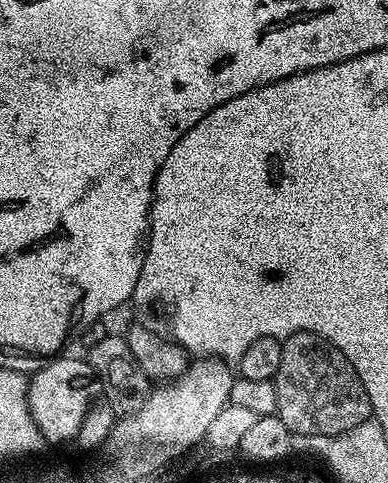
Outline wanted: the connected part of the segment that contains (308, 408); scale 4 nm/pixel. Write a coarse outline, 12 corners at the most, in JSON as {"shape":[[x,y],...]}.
{"shape":[[312,331],[283,340],[276,416],[293,436],[369,422],[350,361]]}

